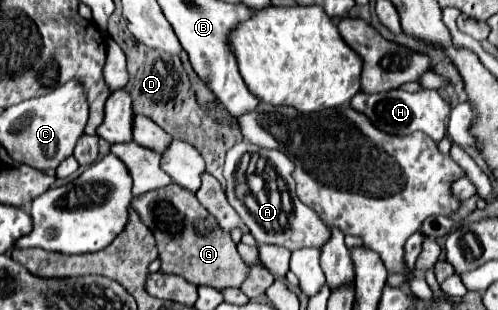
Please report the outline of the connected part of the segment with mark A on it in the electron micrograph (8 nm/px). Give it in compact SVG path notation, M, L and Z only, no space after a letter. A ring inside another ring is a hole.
M240 142L234 144L228 154L226 154L226 164L224 164L224 178L226 178L226 198L230 202L230 206L238 212L240 220L250 228L250 234L258 240L258 244L276 244L276 246L284 246L290 252L300 250L300 248L318 248L322 250L322 246L330 240L330 230L326 228L326 224L322 224L322 220L318 220L318 214L314 210L310 210L306 204L302 204L296 196L294 190L294 164L288 160L286 154L278 152L278 150L268 150L268 148L260 148L254 146L250 142ZM250 178L256 178L256 190L250 188Z

